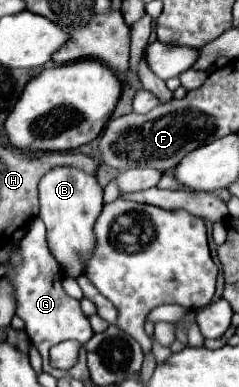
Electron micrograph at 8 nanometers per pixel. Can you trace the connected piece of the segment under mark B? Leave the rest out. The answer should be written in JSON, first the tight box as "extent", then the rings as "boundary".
{"extent":[40,167,102,277],"boundary":[[[56,167],[40,181],[40,217],[46,223],[48,249],[68,277],[80,277],[96,247],[94,223],[102,211],[102,187],[96,177],[74,167]]]}

